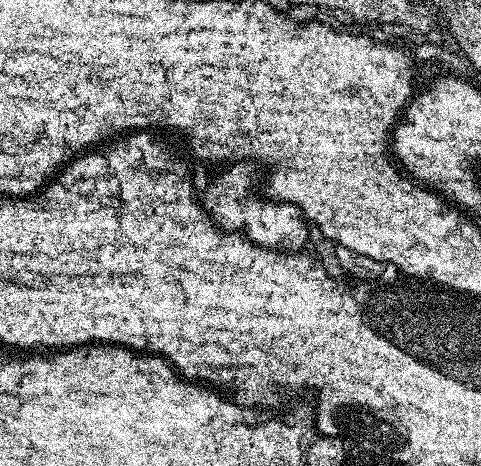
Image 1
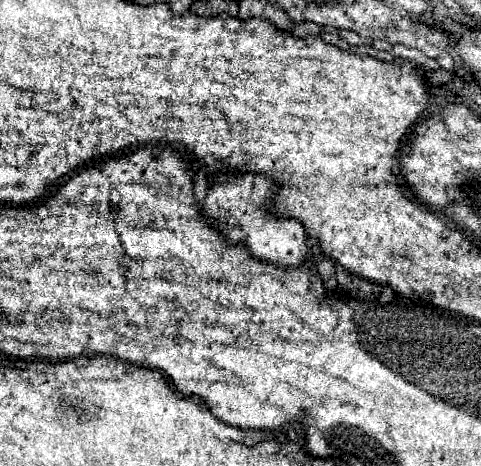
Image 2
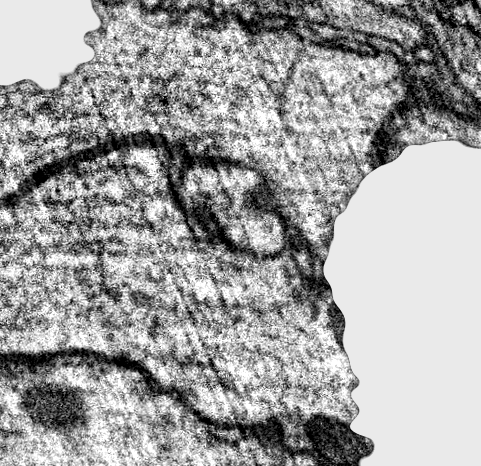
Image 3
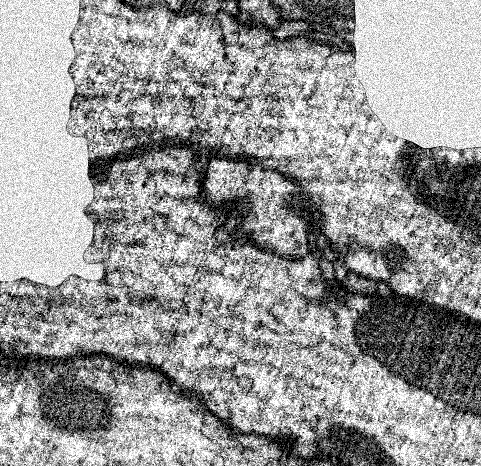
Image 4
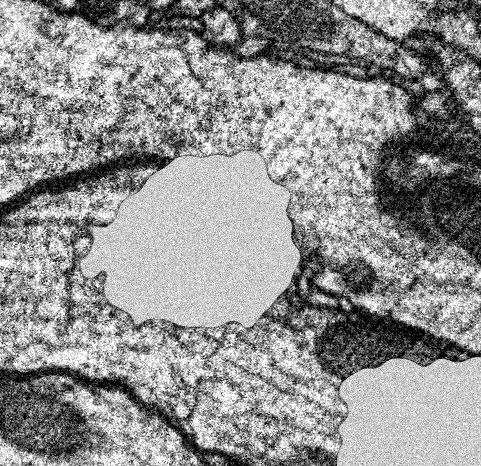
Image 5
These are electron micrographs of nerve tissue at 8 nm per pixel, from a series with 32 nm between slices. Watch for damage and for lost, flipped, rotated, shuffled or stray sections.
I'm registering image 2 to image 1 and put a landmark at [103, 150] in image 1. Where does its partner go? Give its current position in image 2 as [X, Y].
[105, 163]

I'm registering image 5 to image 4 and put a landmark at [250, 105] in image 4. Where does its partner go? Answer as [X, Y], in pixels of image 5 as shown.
[215, 122]

